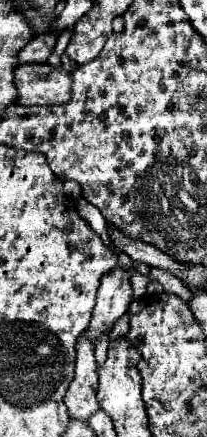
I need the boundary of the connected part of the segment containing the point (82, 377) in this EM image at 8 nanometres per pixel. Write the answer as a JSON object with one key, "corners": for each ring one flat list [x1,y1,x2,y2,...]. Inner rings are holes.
{"corners":[[84,336,78,338,76,344,76,372,74,380,64,396,64,402,68,406,72,420,88,420,92,414,100,410,96,392,98,392,98,372,96,372,96,360,94,360,94,346,86,342]]}

